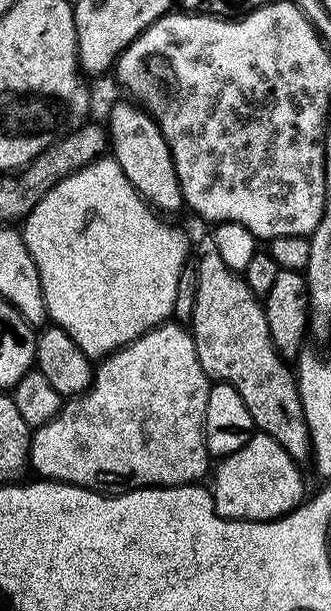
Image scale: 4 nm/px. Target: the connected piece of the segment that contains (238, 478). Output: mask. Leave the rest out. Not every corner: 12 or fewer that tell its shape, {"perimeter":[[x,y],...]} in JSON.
{"perimeter":[[253,433],[219,459],[216,511],[270,522],[300,505],[301,467]]}

